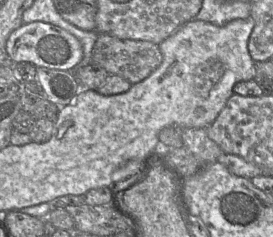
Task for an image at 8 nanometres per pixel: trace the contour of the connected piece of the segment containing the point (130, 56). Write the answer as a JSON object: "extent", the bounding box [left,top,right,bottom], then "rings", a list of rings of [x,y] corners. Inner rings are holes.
{"extent":[90,33,162,85],"rings":[[[99,33],[90,64],[98,65],[109,75],[117,75],[134,85],[154,72],[162,60],[157,44],[142,40],[122,40]]]}

